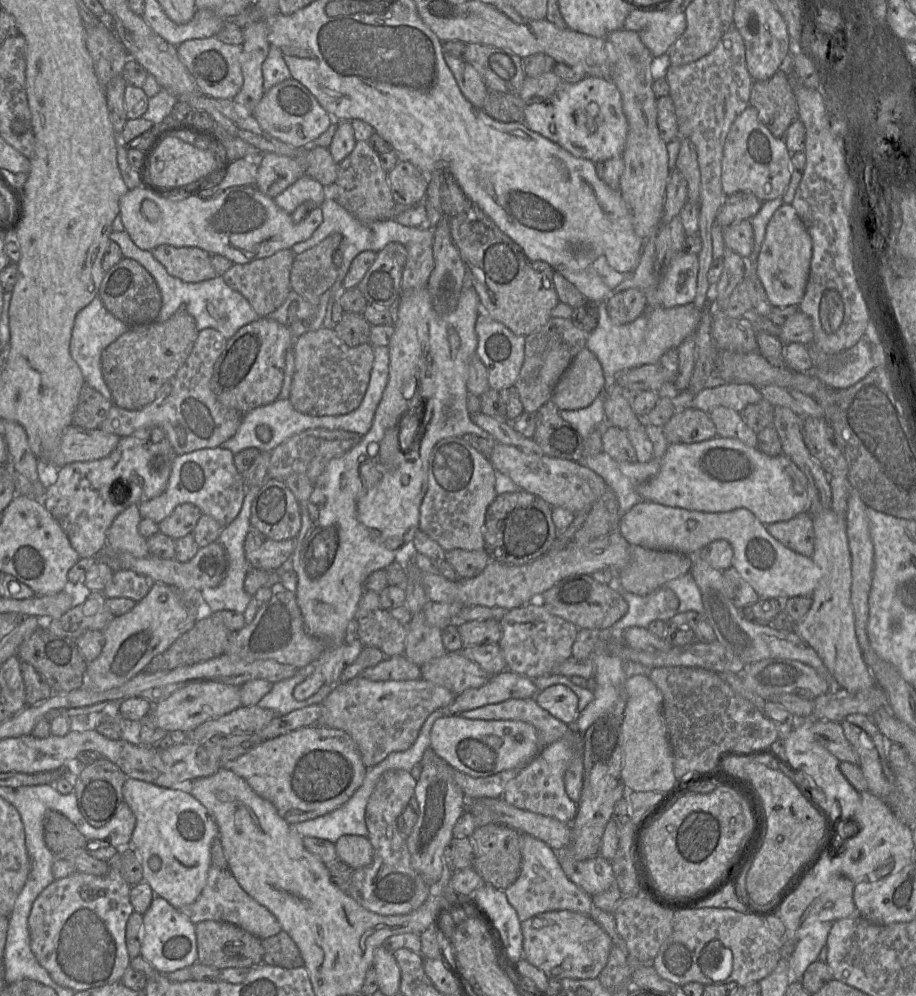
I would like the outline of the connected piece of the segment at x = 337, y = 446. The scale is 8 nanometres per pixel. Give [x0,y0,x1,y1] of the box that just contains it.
[267,428,361,484]

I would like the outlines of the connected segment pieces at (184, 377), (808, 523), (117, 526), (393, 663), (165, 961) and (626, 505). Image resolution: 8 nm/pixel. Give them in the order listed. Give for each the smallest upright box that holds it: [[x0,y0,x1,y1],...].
[[99,328,243,455],[766,512,815,557],[106,504,150,558],[360,654,422,681],[141,896,198,974],[580,452,660,517]]

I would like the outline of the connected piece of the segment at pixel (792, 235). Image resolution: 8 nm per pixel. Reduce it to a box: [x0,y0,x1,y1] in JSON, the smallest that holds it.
[757,203,813,307]

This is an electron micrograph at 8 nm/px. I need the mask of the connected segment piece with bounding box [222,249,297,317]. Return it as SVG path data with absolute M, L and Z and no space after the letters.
M291 249L280 250L272 256L231 266L223 275L228 286L241 293L260 317L267 317L279 308L291 289L290 274L297 255Z

